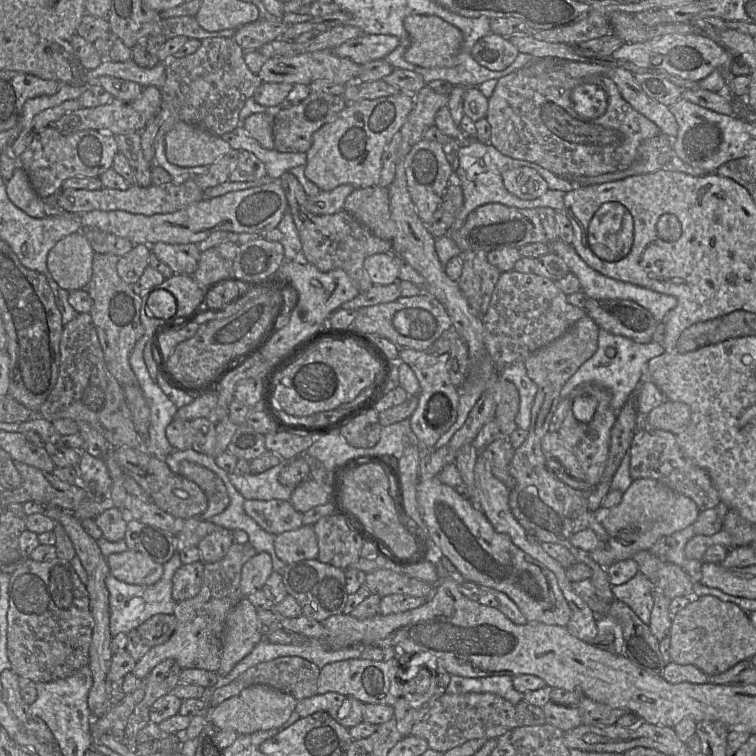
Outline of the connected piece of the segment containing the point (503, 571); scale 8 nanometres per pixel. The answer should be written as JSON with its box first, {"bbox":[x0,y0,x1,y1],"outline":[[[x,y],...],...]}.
{"bbox":[417,476,571,627],"outline":[[[436,476],[430,480],[419,481],[417,500],[430,543],[437,553],[444,555],[455,566],[459,578],[505,593],[518,606],[527,622],[567,627],[571,618],[571,609],[554,573],[517,547],[507,534],[496,531],[485,514],[464,494],[441,483]]]}

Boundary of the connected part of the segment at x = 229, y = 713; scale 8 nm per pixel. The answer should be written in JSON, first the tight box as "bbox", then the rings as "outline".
{"bbox":[205,685,298,735],"outline":[[[252,685],[215,708],[208,707],[205,714],[218,730],[233,730],[238,735],[266,731],[283,725],[295,711],[298,700],[267,685]]]}

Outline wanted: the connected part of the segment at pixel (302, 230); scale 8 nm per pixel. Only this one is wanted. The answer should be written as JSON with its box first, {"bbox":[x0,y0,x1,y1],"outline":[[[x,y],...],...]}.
{"bbox":[278,171,392,293],"outline":[[[290,171],[285,172],[278,182],[285,192],[288,211],[294,219],[306,260],[322,272],[341,269],[349,276],[360,293],[369,290],[373,284],[363,263],[367,257],[374,254],[392,252],[391,241],[378,238],[365,225],[344,210],[330,215],[316,215],[308,211],[308,196]]]}

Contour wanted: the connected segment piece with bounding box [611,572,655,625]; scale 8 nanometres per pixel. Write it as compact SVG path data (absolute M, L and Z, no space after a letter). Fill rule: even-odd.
M641 572L623 584L611 586L615 598L626 603L648 625L653 608L654 588L649 578Z

